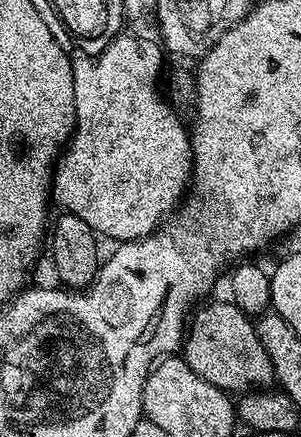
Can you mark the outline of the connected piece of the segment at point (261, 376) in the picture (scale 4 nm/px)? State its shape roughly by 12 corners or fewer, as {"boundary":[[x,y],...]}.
{"boundary":[[205,301],[185,364],[229,396],[269,389],[274,364],[253,319]]}

